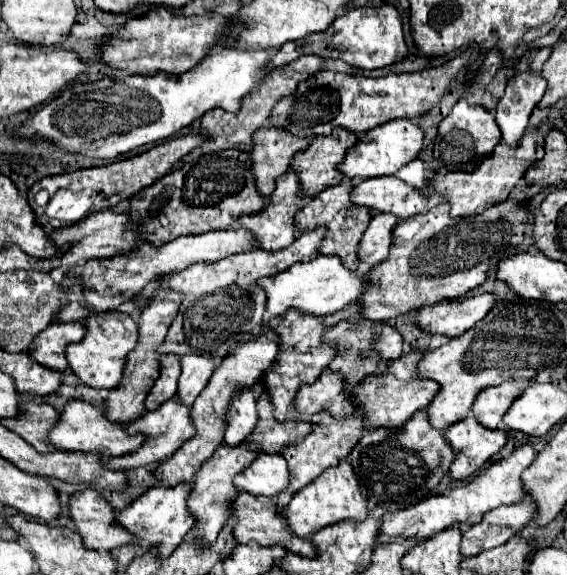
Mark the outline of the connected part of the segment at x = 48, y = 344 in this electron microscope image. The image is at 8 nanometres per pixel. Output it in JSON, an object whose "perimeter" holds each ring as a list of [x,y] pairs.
{"perimeter":[[[59,322],[59,324],[49,324],[35,340],[29,344],[27,354],[33,356],[35,362],[63,372],[67,368],[65,360],[65,346],[71,342],[79,342],[83,338],[83,324],[79,322]]]}

